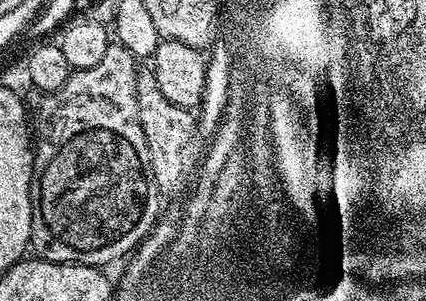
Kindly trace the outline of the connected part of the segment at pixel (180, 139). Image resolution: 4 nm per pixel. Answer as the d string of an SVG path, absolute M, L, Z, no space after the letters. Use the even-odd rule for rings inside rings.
M151 74L138 77L135 100L139 104L139 125L143 131L145 156L149 161L149 176L154 187L161 188L167 196L175 196L183 191L186 193L189 188L186 176L190 172L191 176L196 171L201 159L201 140L196 135L196 117L188 109L169 102L169 98L161 94L154 75Z

